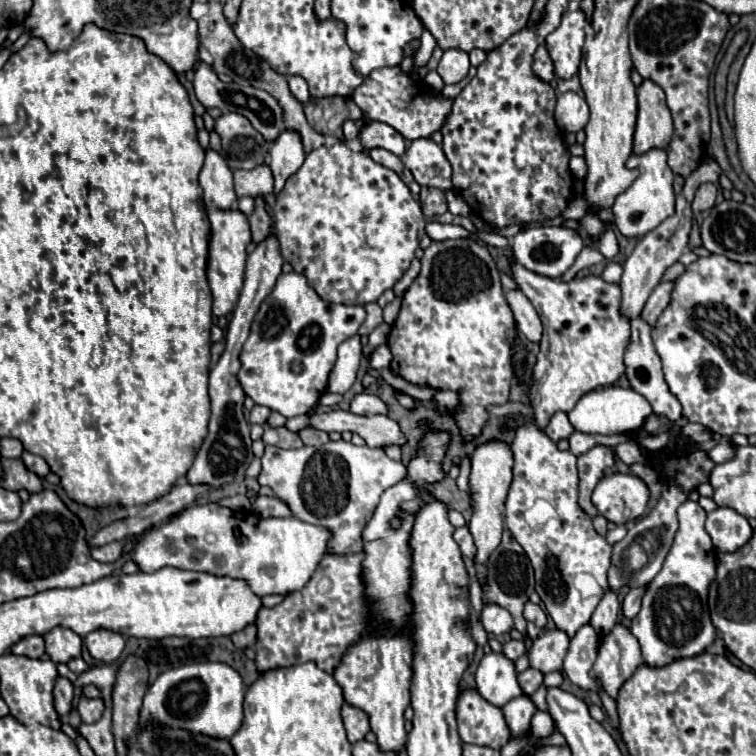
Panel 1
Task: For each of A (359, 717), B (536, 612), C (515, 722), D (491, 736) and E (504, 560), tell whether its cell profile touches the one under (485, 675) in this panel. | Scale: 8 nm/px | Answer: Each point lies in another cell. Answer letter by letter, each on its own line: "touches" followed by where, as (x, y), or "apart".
A: apart
B: apart
C: touches (512, 698)
D: touches (487, 700)
E: apart

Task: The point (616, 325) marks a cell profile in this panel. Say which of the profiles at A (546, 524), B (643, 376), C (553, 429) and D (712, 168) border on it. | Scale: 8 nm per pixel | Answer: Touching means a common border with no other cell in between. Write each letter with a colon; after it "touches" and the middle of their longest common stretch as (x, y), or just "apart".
A: touches (536, 426)
B: touches (626, 348)
C: touches (552, 416)
D: touches (620, 303)

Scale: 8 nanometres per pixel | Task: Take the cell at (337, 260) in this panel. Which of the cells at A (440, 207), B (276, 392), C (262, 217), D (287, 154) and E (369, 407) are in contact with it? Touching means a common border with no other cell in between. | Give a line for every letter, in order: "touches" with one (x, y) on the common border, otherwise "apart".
A: touches (421, 209)
B: touches (320, 296)
C: touches (270, 214)
D: touches (291, 174)
E: apart

